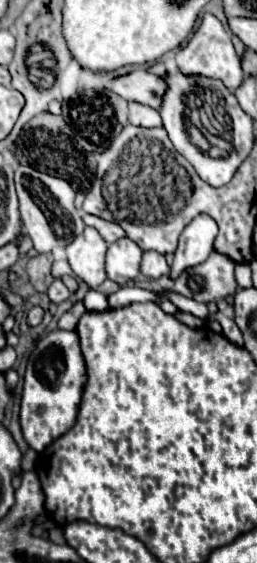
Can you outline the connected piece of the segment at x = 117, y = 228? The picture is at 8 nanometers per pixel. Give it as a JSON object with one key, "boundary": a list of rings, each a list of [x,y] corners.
{"boundary":[[[82,212],[82,220],[84,220],[86,226],[96,228],[96,230],[100,232],[100,236],[102,236],[106,242],[114,242],[114,240],[126,236],[120,224],[116,224],[116,222],[108,222],[108,220],[102,220],[102,218],[94,216],[94,214],[86,214],[86,212]]]}

